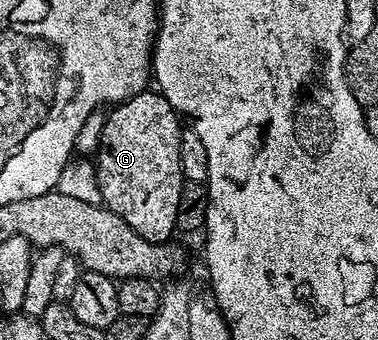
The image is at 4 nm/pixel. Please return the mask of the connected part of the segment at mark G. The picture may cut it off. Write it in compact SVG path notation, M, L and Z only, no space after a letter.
M156 89L139 91L134 97L117 103L104 119L104 128L100 131L100 148L94 154L100 203L113 211L134 233L141 235L151 243L167 243L176 231L178 217L178 197L185 185L184 170L180 164L181 116L166 101L166 97Z

